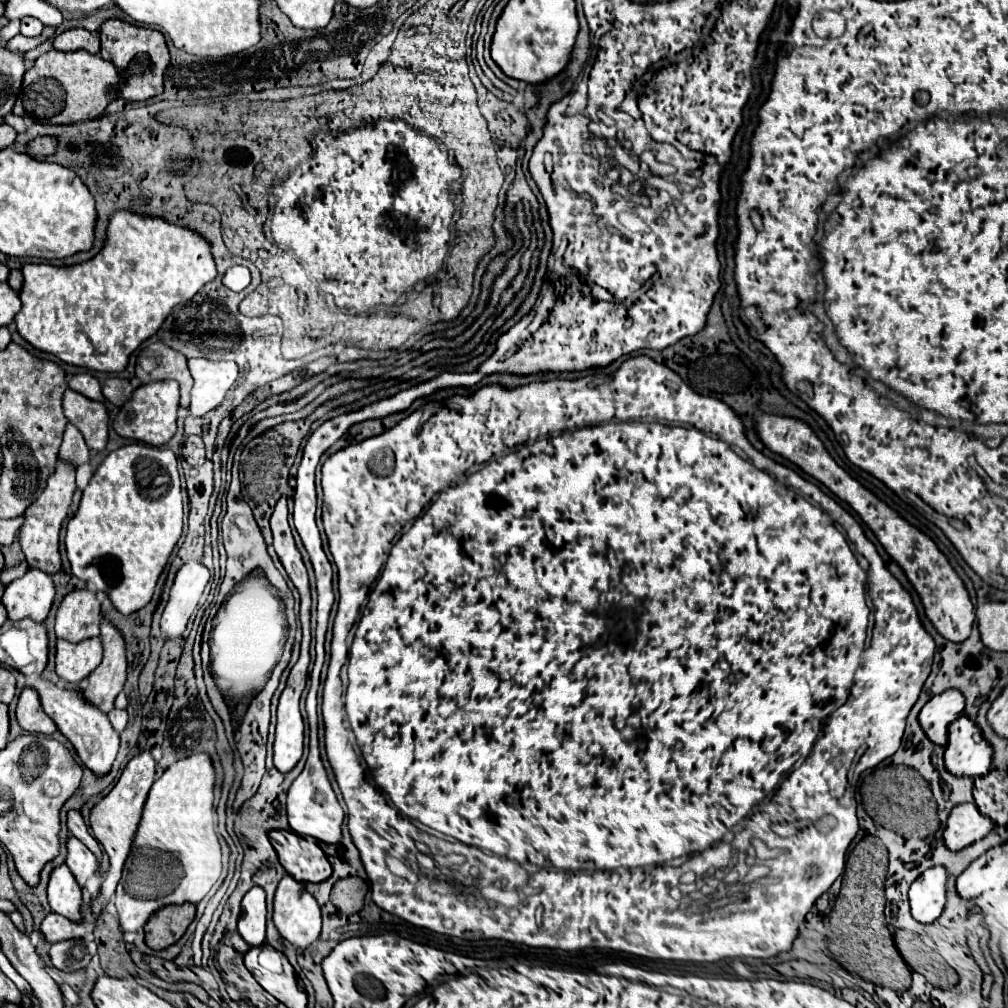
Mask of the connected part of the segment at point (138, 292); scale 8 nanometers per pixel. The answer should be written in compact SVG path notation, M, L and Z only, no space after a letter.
M116 211L108 225L104 249L86 263L56 267L48 263L28 263L22 267L24 285L20 289L22 309L14 323L18 333L38 351L52 353L60 361L90 371L118 373L126 369L130 355L152 337L172 307L190 301L208 281L216 277L210 245L196 231L172 225L164 219L142 219L130 211Z

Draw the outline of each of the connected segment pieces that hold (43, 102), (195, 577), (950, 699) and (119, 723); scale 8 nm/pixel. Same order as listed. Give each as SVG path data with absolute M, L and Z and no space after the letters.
M48 51L36 59L34 67L26 71L22 83L22 103L26 113L52 125L70 125L78 121L92 121L102 117L106 107L120 95L120 73L110 61L88 51Z
M188 561L180 567L170 591L170 601L160 621L160 627L168 639L180 637L184 633L186 623L196 609L208 581L210 571L200 561Z
M948 689L932 697L920 711L920 725L926 737L936 745L948 743L948 725L964 711L964 697L956 689Z
M112 709L112 711L108 713L108 719L110 719L114 731L116 731L116 733L122 733L124 727L126 727L126 723L128 723L128 713L126 713L126 711L120 711L120 709Z

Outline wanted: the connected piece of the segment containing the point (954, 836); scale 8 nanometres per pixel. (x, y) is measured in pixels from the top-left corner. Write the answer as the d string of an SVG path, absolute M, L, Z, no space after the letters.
M964 803L952 809L942 831L942 843L950 851L960 851L974 841L980 841L990 829L990 819L984 817L974 803Z

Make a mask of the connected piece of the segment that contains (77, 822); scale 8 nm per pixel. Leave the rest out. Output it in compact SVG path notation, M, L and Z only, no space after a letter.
M74 809L68 811L68 829L70 829L70 833L72 833L78 841L82 841L82 843L96 855L96 859L98 859L98 863L100 863L100 859L102 859L102 847L100 847L100 843L88 833L88 827L84 825L80 811L74 811Z

